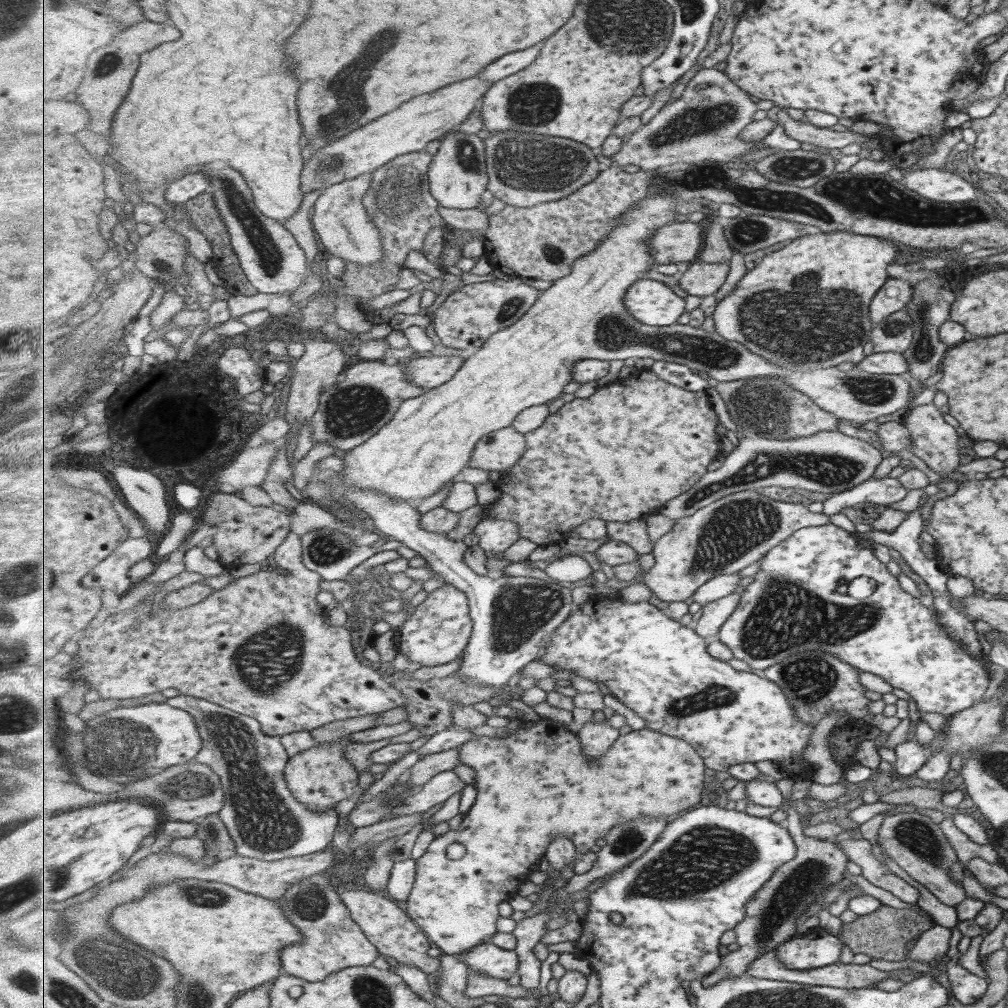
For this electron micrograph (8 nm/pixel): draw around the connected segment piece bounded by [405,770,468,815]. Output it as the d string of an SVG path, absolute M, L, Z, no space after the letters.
M454 770L440 773L415 791L414 796L406 798L406 810L410 810L410 815L428 812L434 806L449 801L452 796L462 792L466 786L468 784Z

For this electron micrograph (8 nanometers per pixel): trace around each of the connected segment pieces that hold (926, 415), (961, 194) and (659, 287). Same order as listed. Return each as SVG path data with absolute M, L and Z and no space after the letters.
M934 403L914 406L906 410L904 426L910 431L914 441L911 451L918 456L918 458L924 460L928 468L931 468L934 472L945 477L951 472L955 472L956 468L958 468L960 464L958 450L960 450L961 446L957 445L959 432L956 428L948 424L948 422L944 421L943 415Z
M916 169L903 172L903 185L920 196L938 202L968 202L978 199L980 193L956 173L941 169Z
M644 278L632 286L627 295L629 311L647 326L676 325L686 312L686 297L678 296L658 280Z

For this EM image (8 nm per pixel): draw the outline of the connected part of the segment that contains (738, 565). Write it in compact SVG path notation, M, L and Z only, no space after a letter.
M745 490L728 495L710 506L699 510L694 516L686 517L677 522L674 528L655 544L654 556L657 560L655 567L642 578L642 582L650 587L652 593L661 601L670 605L691 602L696 592L710 580L723 575L740 573L744 568L756 564L764 559L772 549L776 549L785 540L788 540L802 530L813 526L830 524L830 517L823 513L813 513L802 503L788 503L756 492Z

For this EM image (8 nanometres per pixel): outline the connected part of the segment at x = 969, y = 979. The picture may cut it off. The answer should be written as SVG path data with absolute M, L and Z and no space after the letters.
M952 928L952 938L948 944L948 955L950 963L947 963L948 980L952 988L953 996L962 1004L974 1004L987 991L989 983L986 979L969 972L963 968L959 962L962 954L959 952L957 945L963 937L957 928Z

